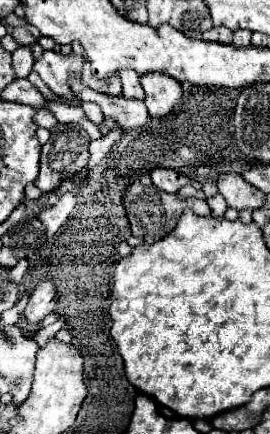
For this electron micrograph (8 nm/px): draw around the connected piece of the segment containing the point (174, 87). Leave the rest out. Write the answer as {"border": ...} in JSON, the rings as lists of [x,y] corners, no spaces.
{"border":[[[145,73],[139,79],[151,117],[165,117],[181,99],[181,83],[165,73]]]}

